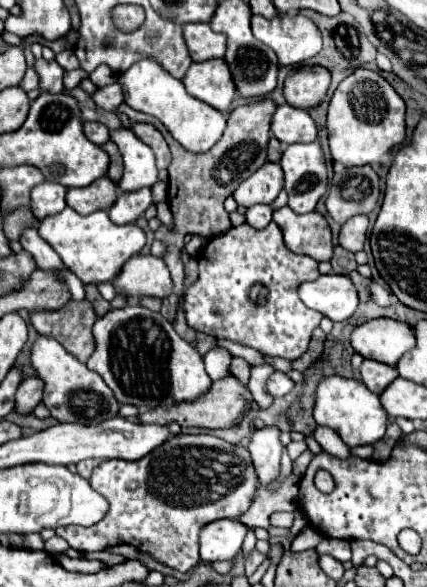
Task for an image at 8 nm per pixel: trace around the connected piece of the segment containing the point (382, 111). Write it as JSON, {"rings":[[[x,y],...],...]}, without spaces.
{"rings":[[[355,70],[335,90],[327,110],[329,152],[343,166],[375,164],[393,146],[405,140],[405,102],[393,86],[373,70]]]}

